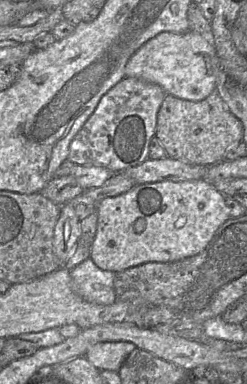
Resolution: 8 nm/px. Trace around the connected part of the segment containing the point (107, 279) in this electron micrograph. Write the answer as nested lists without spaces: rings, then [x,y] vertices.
[[[90,257],[69,272],[76,293],[87,302],[112,305],[118,300],[114,289],[116,273],[100,269]]]

